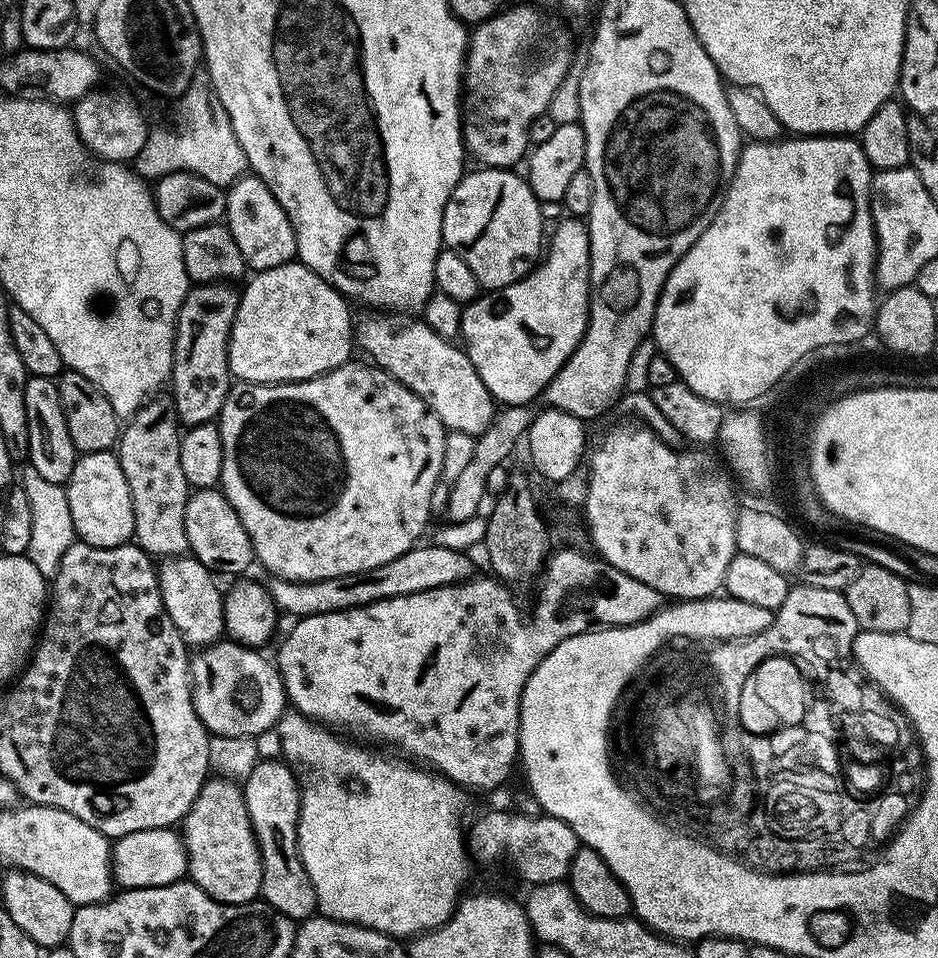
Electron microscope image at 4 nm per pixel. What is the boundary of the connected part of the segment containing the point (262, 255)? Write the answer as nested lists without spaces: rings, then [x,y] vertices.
[[[245,174],[227,189],[228,211],[226,223],[234,242],[238,242],[238,250],[242,250],[242,258],[249,269],[265,272],[268,268],[291,264],[297,259],[296,235],[294,226],[278,206],[278,198],[270,194],[270,190],[259,178]]]

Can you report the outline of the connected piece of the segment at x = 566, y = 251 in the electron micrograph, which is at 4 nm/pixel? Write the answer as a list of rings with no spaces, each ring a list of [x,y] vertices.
[[[564,218],[553,232],[551,229],[546,251],[528,275],[505,288],[485,291],[471,304],[463,305],[462,348],[496,402],[528,406],[543,393],[588,333],[591,294],[587,223]]]

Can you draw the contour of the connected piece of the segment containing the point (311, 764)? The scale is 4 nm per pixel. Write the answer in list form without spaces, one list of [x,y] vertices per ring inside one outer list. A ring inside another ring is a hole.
[[[295,710],[285,711],[280,721],[276,723],[274,732],[275,735],[280,735],[280,748],[284,751],[282,753],[283,759],[293,769],[302,773],[300,817],[298,818],[298,850],[302,858],[302,866],[306,866],[306,874],[310,874],[310,882],[314,882],[317,909],[332,920],[341,920],[347,924],[361,924],[364,928],[373,928],[379,932],[384,932],[388,936],[397,938],[405,938],[404,936],[415,938],[446,923],[452,917],[452,913],[456,911],[457,903],[465,891],[465,889],[463,890],[464,883],[468,880],[470,853],[466,847],[465,829],[463,827],[460,829],[460,815],[464,812],[465,789],[452,780],[448,780],[445,776],[429,770],[427,767],[417,766],[399,755],[383,756],[380,753],[383,751],[373,750],[360,742],[349,742],[343,735],[337,734],[333,729],[318,724],[315,720],[309,720],[307,716]],[[351,784],[357,784],[358,787],[364,788],[364,792],[352,792]]]

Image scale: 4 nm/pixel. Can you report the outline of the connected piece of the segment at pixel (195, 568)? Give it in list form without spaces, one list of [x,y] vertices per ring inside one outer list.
[[[191,554],[169,556],[158,564],[160,593],[170,622],[180,631],[180,637],[189,646],[215,644],[225,635],[224,596],[216,585],[217,577],[202,561]]]

